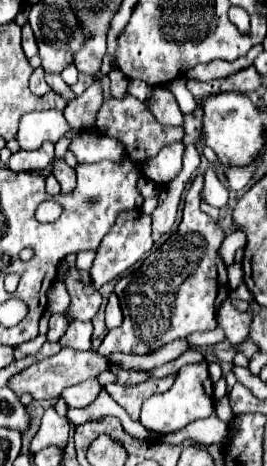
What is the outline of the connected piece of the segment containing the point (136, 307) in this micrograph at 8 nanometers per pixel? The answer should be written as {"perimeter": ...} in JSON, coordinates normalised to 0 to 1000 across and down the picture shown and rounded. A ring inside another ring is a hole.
{"perimeter":[[[738,371],[700,410],[685,470],[663,496],[596,534],[558,543],[521,577],[461,590],[438,603],[431,629],[453,650],[461,693],[401,715],[363,753],[371,762],[551,762],[655,727],[813,702],[805,676],[820,655],[858,637],[843,569],[813,543],[843,500],[775,457],[745,448],[753,406],[760,371]]]}

